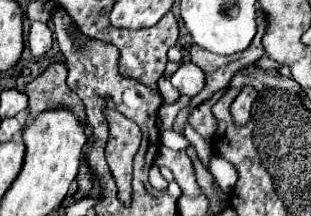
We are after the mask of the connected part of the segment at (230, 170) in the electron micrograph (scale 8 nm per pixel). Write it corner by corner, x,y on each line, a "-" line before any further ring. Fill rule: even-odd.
212,153
210,161
208,161
208,171
212,173
214,181
220,185
220,189
224,193
230,193
238,181
238,171
232,163
228,163
224,157

